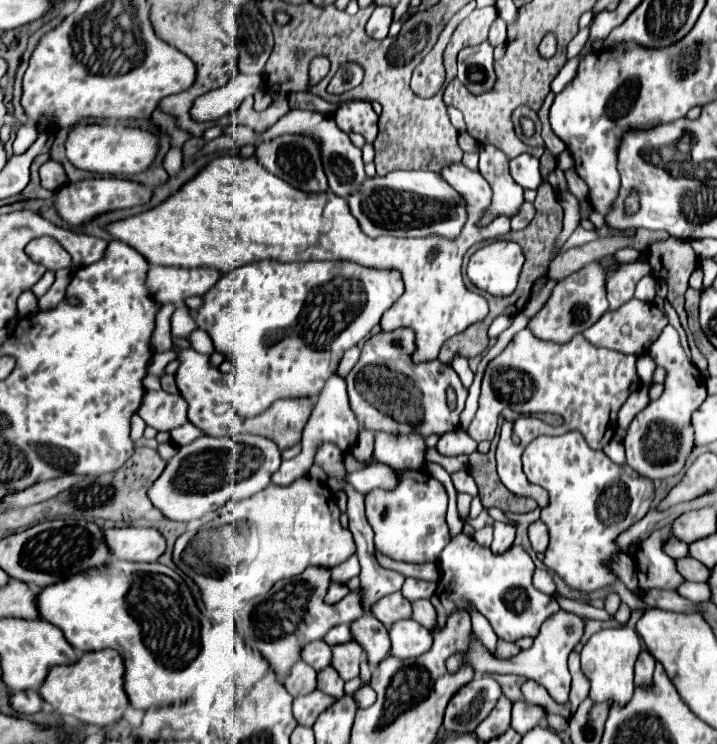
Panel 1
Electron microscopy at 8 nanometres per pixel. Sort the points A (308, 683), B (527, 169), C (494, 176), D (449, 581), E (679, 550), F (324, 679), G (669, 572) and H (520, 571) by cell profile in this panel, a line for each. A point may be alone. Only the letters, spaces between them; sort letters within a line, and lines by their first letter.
A
B
C
D H
E
F
G

